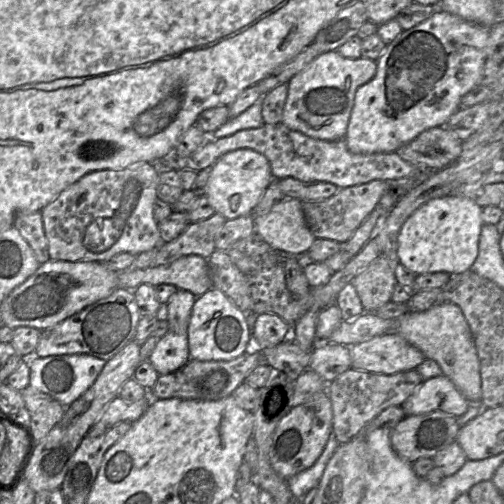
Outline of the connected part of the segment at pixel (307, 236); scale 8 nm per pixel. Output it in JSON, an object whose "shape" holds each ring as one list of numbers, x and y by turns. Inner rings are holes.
{"shape":[[285,198,264,215,254,216,254,233,274,250,304,255,315,237,311,233,300,199]]}

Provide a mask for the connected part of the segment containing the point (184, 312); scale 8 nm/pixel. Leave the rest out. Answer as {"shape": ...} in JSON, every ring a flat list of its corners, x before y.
{"shape":[[179,289,163,305,168,331,159,339,148,358,159,375,174,372,191,359,188,326,195,300,196,296,191,292]]}

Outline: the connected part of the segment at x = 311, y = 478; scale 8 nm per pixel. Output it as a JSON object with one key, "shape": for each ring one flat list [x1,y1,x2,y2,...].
{"shape":[[332,431,322,454,316,462,309,468,287,479,289,488,296,499,302,498,307,492,318,486,325,467,339,444]]}

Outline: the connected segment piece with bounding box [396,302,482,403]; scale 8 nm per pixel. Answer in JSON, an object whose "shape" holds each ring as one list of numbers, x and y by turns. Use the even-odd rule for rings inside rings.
{"shape":[[443,302,425,311,408,311,398,318,396,332,417,347,426,358,435,360,443,375,455,384,470,403,480,403,482,386,478,353,470,327,459,306]]}

